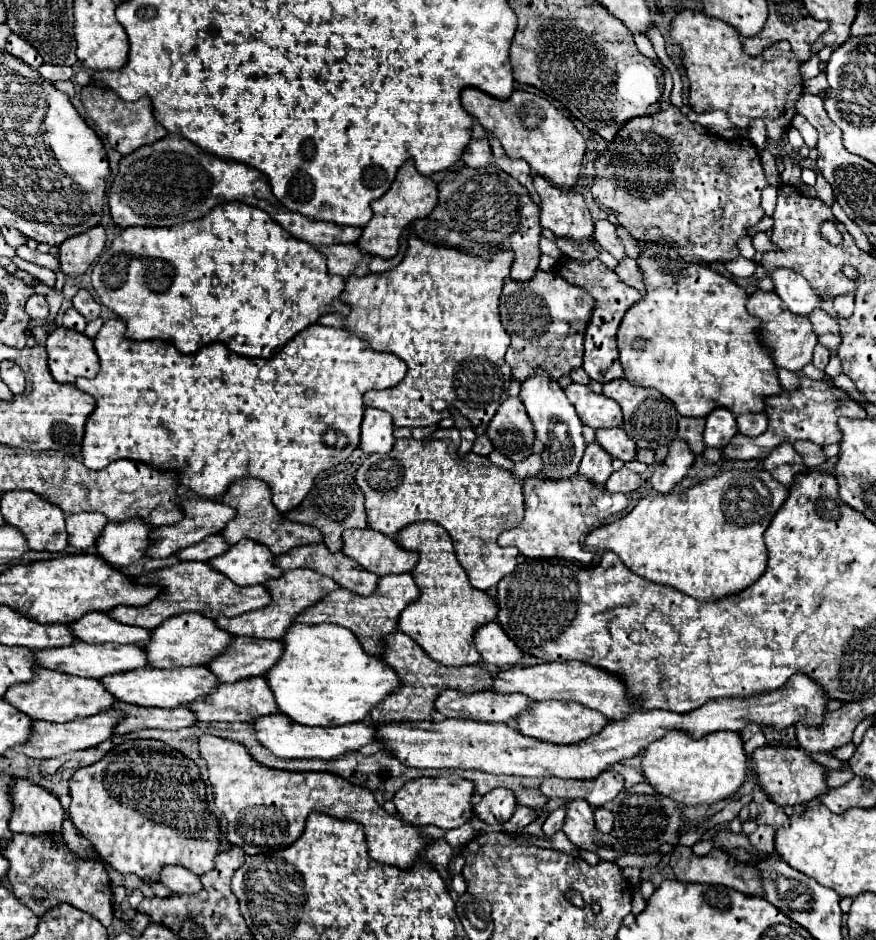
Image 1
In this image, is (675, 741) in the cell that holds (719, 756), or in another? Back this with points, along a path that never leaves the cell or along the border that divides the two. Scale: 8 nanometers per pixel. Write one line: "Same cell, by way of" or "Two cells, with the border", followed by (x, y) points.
Same cell, by way of (689, 751)

